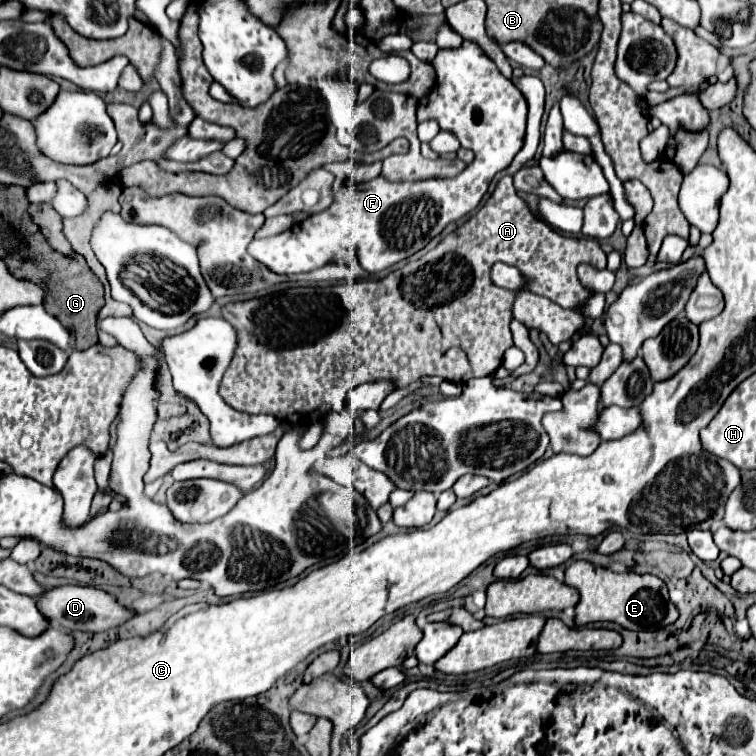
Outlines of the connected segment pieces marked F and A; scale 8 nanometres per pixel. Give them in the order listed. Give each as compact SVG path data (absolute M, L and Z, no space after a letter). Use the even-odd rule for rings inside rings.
M463 41L459 49L439 49L433 67L437 69L437 85L419 101L417 117L419 121L435 119L443 131L451 131L461 147L475 151L475 161L453 179L389 183L379 175L359 185L346 180L329 209L307 217L281 235L255 239L249 245L249 253L257 261L279 275L307 273L343 257L353 243L361 267L375 275L423 249L449 223L465 217L481 203L495 173L509 167L523 147L525 97L471 41Z
M505 175L477 215L473 215L457 231L449 233L419 261L391 271L381 281L355 281L319 287L319 295L317 287L293 287L261 299L225 305L223 317L235 325L239 333L239 347L229 373L223 377L219 393L237 411L269 413L283 423L309 427L331 411L343 411L347 393L363 383L393 381L397 389L403 389L423 377L441 377L447 381L465 383L469 377L491 375L502 365L505 351L513 347L509 325L513 321L513 303L517 297L517 293L503 291L491 283L489 269L497 261L509 261L515 265L525 277L527 289L535 295L547 297L565 309L573 309L587 297L577 279L577 265L591 263L603 269L607 265L607 253L601 249L597 239L565 237L549 229L549 225L537 219L529 205L517 195L513 177ZM451 347L461 347L467 353L471 367L467 375L449 375L443 355Z

